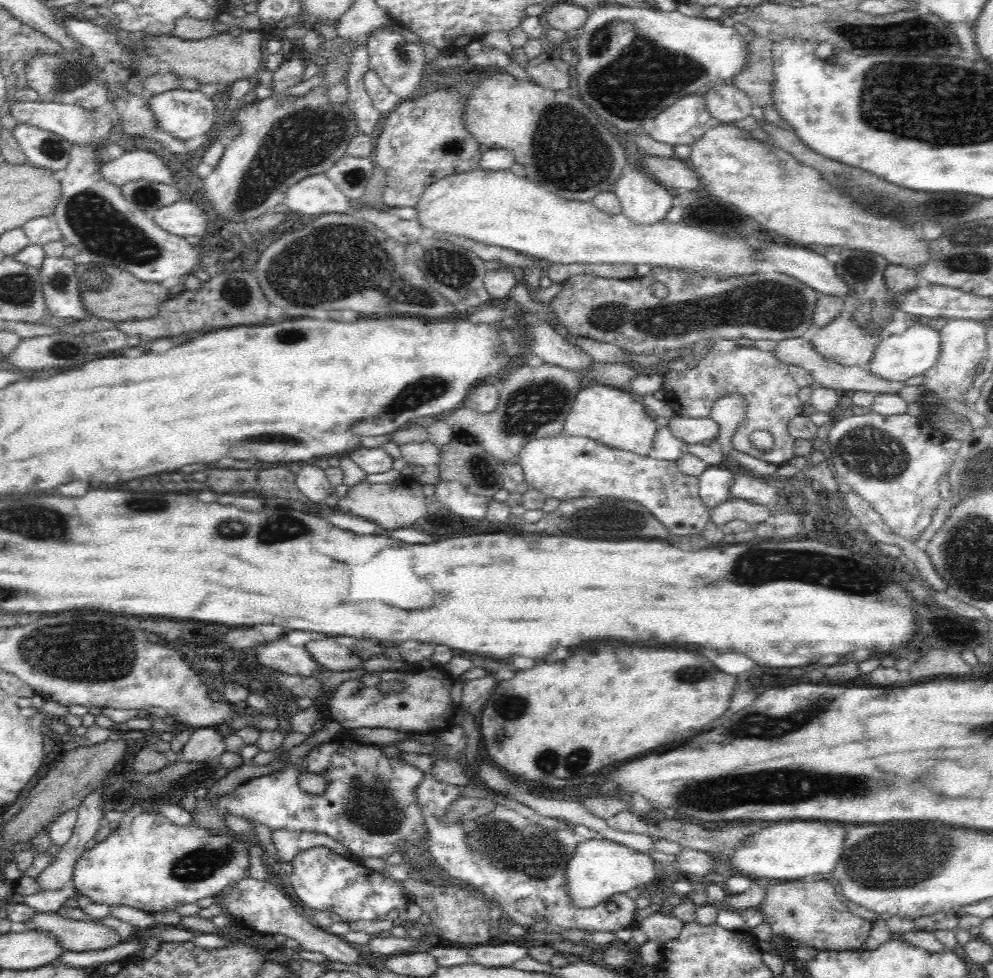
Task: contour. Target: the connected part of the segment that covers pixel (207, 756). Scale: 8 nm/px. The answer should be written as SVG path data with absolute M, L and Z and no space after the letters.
M213 727L197 728L184 744L178 760L184 763L210 762L224 752L224 737Z

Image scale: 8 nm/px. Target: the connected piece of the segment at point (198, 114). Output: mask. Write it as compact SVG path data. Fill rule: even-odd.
M172 89L162 94L152 95L148 100L148 107L152 117L156 119L156 125L162 132L166 132L176 140L190 140L194 136L202 136L212 130L214 120L218 115L217 104L213 98L202 95L200 91L188 91Z

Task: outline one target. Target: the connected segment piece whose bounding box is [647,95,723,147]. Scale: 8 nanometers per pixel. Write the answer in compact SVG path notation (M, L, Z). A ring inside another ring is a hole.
M700 95L684 96L653 119L653 128L648 135L673 147L694 144L716 125L723 124L706 111Z

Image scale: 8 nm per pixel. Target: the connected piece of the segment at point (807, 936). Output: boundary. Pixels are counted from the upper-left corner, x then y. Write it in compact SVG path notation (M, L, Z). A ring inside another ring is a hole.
M809 879L768 886L764 901L758 906L764 923L748 931L758 942L769 942L773 936L788 937L799 945L810 946L818 951L856 951L868 941L870 920L858 918L837 898L838 889L830 880L813 882Z

